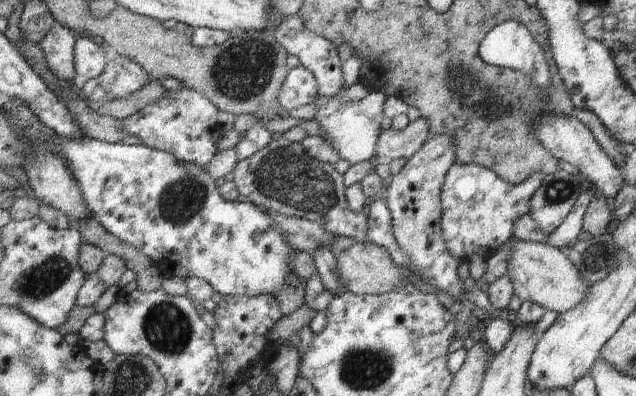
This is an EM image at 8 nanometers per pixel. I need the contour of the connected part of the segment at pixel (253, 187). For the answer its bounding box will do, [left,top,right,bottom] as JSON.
[233,138,366,243]

